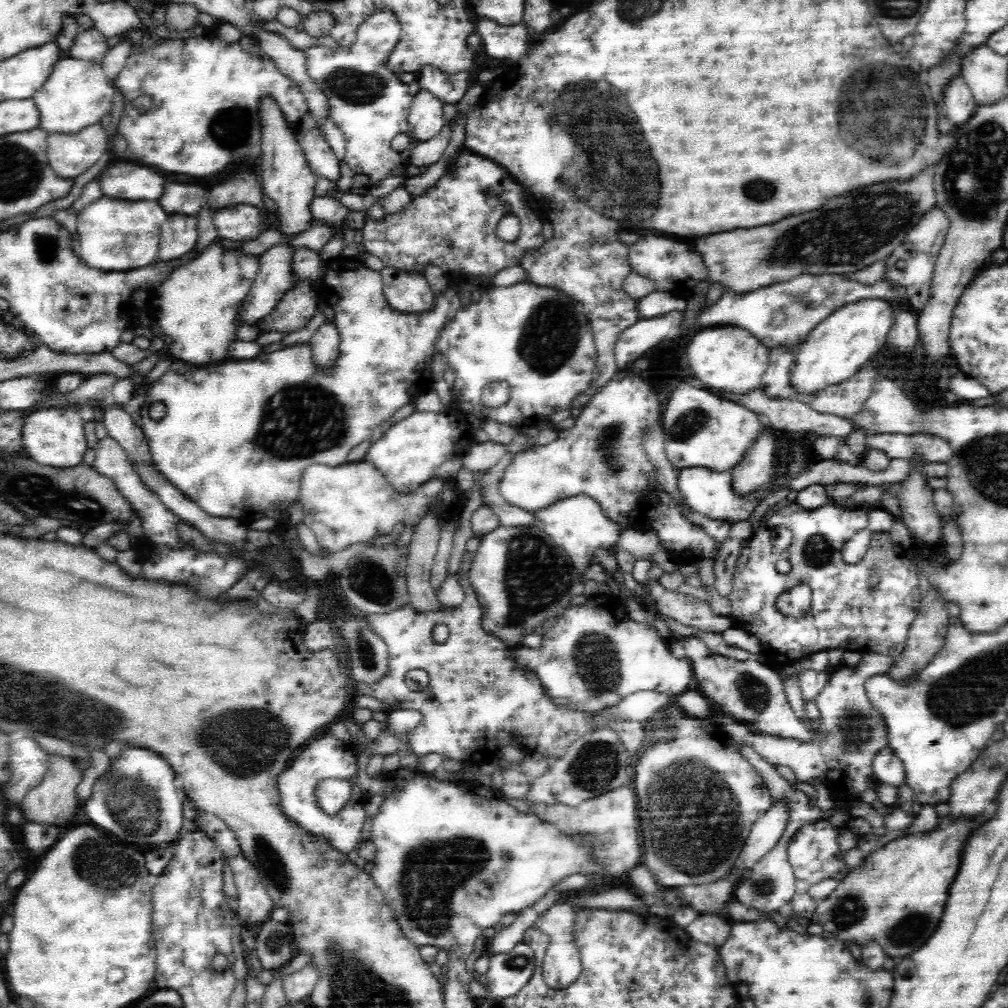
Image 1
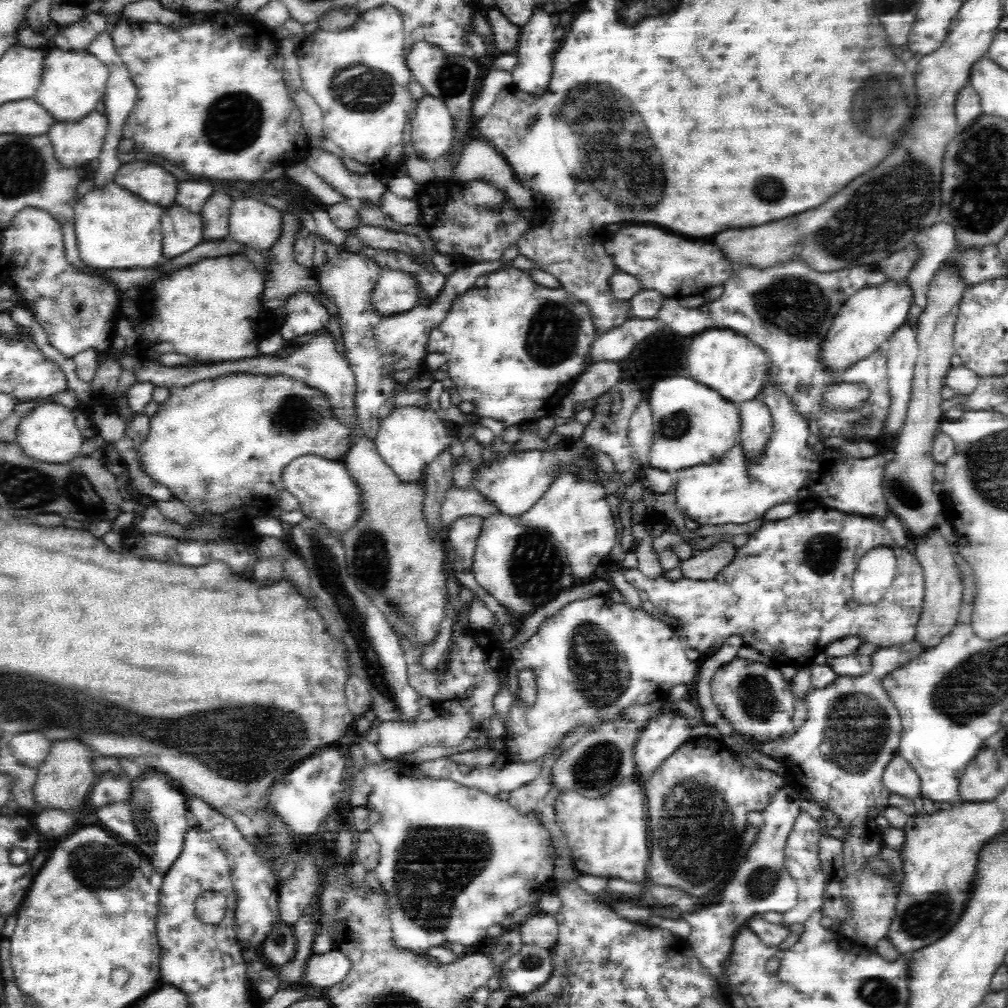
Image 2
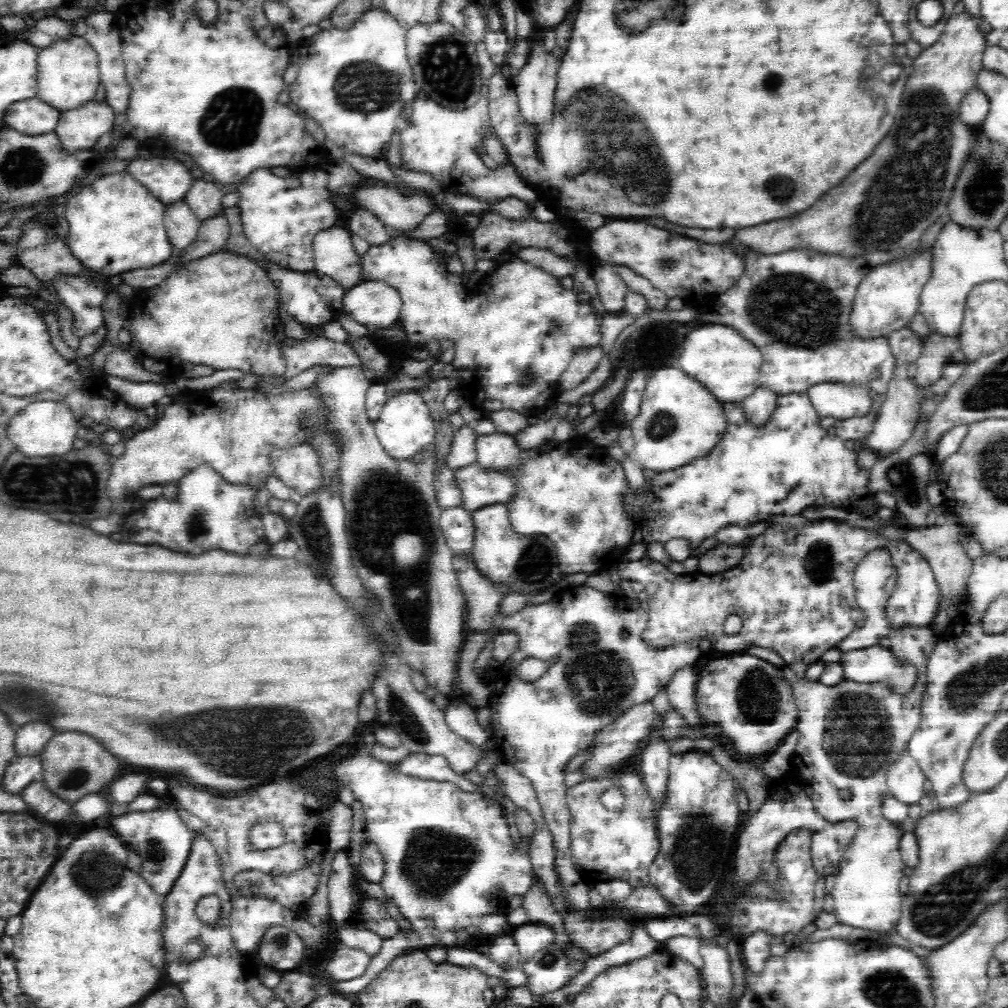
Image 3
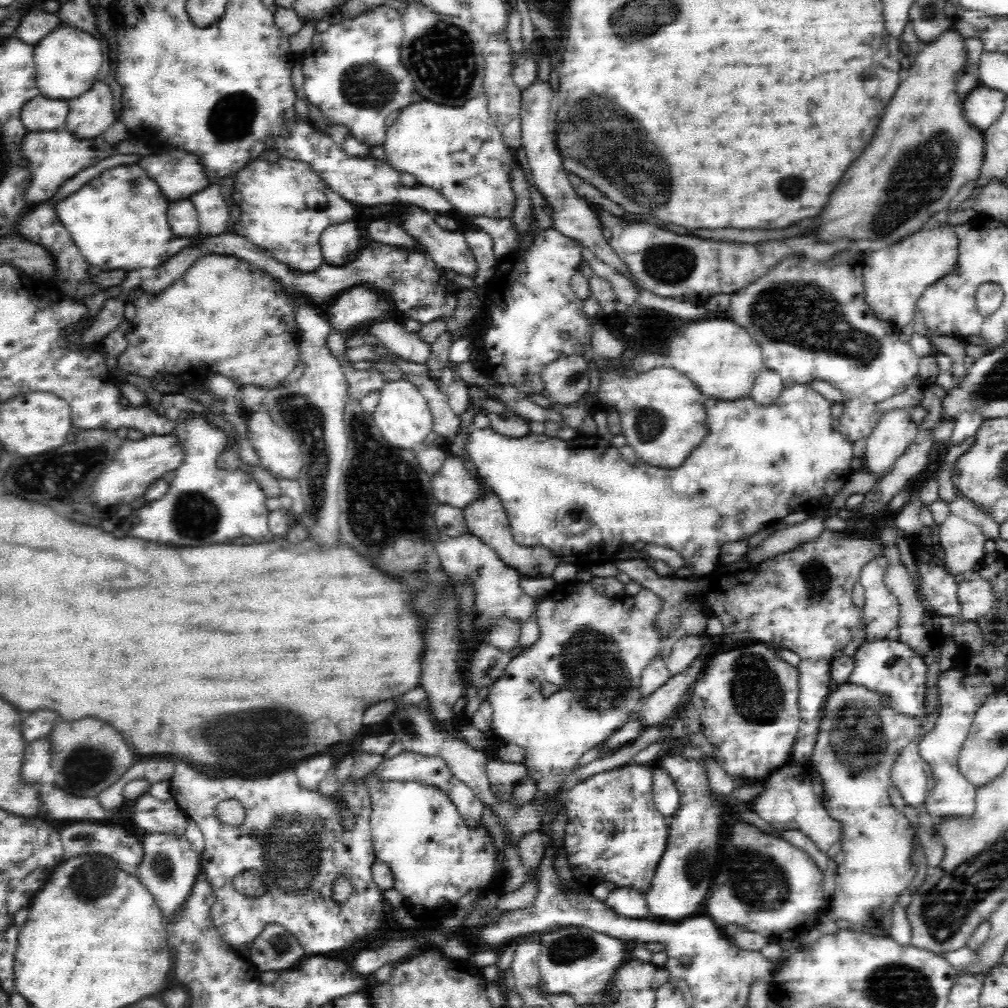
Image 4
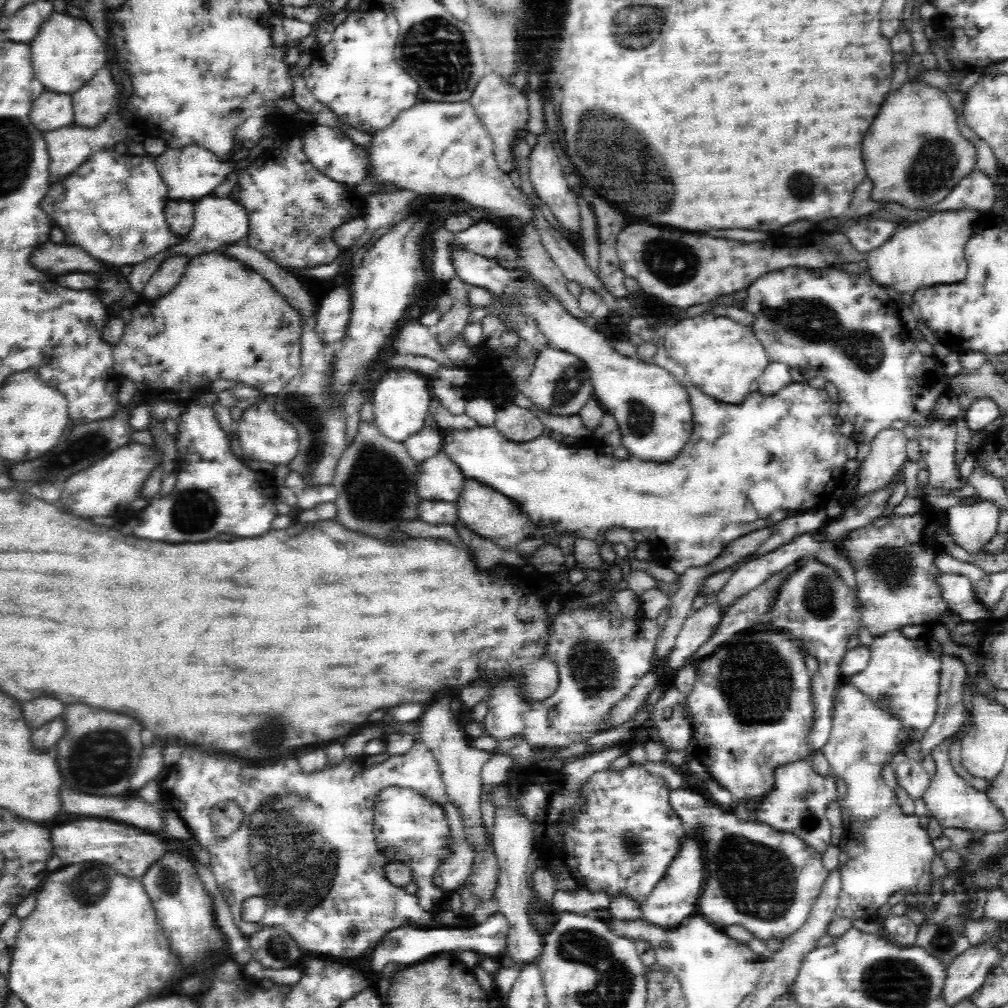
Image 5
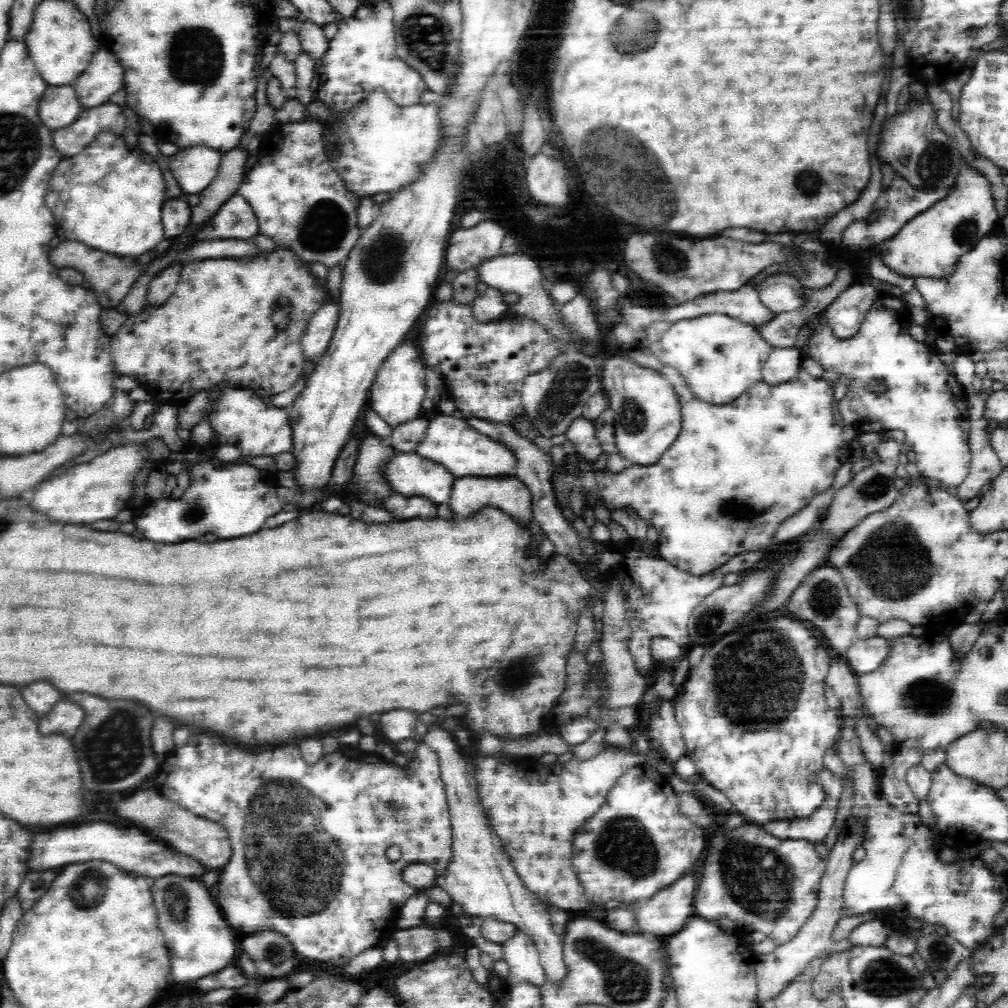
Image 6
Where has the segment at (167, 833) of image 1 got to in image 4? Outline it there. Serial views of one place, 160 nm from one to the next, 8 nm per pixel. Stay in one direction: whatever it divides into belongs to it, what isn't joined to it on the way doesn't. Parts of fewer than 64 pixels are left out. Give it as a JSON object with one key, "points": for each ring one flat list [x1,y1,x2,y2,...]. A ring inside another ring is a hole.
{"points":[[145,832,142,836,138,836,138,840,142,842,142,860,135,875,155,898,163,918,172,920,182,907,186,896,190,894,194,878,200,872,200,853,195,851,185,834,176,836,165,832]]}

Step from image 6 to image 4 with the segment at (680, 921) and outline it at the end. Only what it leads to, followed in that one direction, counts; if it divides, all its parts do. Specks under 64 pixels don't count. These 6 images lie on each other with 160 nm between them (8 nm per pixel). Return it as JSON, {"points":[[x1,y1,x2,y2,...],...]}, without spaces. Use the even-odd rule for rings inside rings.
{"points":[[662,756,657,761,670,779,676,785,678,800,678,818,668,822,668,837,660,864,656,868,656,876,650,882,650,888,645,892,647,910,650,914,666,920,680,920,688,918,698,912,707,892,714,880,714,865,717,863,720,826,720,808,718,808,718,794,709,787,706,762,679,756]]}

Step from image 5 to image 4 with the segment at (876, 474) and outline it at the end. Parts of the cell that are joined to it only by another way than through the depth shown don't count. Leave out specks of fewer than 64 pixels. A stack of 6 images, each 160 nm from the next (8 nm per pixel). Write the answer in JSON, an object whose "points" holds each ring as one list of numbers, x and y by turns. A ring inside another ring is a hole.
{"points":[[895,408,883,413,866,438,863,455,867,472,886,472,902,456,919,433,907,408]]}

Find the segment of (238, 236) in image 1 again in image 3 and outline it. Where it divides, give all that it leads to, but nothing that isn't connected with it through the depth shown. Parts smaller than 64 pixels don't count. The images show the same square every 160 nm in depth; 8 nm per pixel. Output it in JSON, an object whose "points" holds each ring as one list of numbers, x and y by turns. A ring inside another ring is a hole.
{"points":[[258,168,256,172,250,173,242,186,238,188,240,200,236,207,240,211,242,229,246,238,250,240,251,246,263,252,267,260,283,269,288,269,297,273,309,273,314,271,312,240,319,231,335,227,336,220,340,218,340,212,330,200,328,194,327,179,328,174,319,170,306,170,306,172,296,172,290,178,278,178,270,174,271,170]]}

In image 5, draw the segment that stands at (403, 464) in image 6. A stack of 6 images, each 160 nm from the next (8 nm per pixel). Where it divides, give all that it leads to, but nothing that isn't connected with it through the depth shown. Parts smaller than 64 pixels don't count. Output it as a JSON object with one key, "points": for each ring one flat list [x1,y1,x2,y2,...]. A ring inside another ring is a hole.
{"points":[[440,451,417,464,418,496,424,501,444,501,454,503,458,500,466,477,453,460]]}

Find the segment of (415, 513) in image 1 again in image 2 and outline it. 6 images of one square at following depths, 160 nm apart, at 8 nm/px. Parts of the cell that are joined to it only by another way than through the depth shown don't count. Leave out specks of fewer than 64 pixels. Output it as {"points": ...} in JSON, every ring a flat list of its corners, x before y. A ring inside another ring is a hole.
{"points":[[308,453,290,461,283,470,282,478,286,490,298,499,300,512,308,519,325,524,334,539,342,540,346,531,354,526,354,520,361,515,358,514,358,510,362,512,363,508,361,492,340,461]]}

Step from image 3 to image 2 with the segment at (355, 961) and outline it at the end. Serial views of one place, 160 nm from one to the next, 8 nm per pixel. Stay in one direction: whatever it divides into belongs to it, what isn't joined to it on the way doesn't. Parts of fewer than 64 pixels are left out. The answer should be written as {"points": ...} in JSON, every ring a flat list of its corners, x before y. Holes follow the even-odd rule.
{"points":[[330,950,321,955,312,955,306,960,298,987,330,988,338,984,350,970,350,959,340,951]]}

